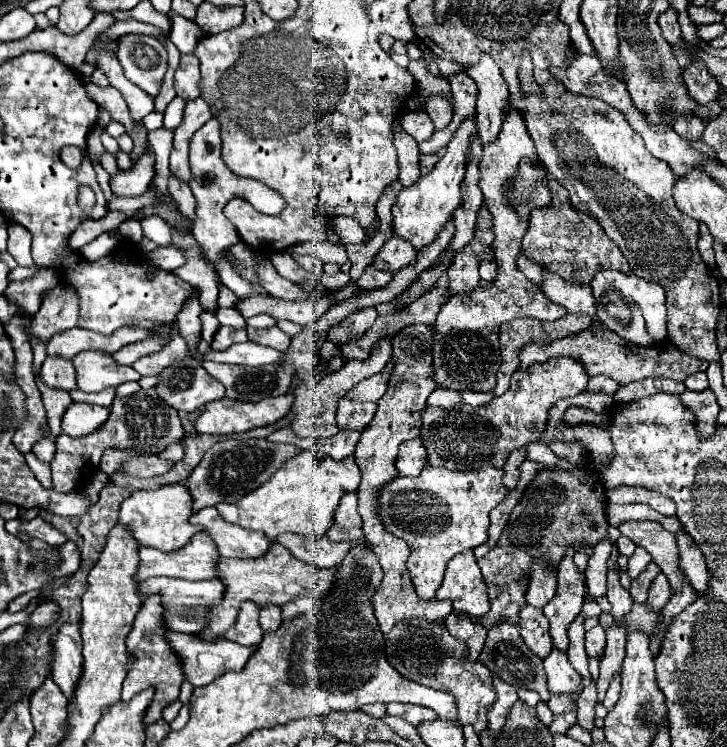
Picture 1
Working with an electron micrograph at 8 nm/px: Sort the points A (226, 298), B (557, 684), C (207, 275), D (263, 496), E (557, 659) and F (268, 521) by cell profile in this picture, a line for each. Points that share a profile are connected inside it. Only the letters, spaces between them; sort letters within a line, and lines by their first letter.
A
B E
C
D F

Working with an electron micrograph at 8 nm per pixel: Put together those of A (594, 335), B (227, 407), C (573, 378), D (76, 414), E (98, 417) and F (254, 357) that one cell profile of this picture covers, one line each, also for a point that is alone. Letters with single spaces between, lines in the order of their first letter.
A
B
C
D E
F

